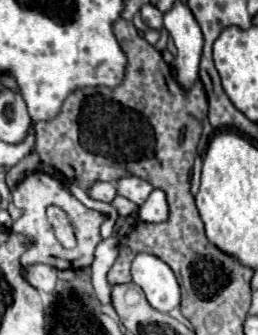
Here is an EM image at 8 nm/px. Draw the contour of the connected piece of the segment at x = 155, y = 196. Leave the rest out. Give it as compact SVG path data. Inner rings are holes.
M154 189L150 193L150 197L140 205L140 213L138 217L146 223L160 223L168 219L168 203L166 203L166 195L160 189Z

